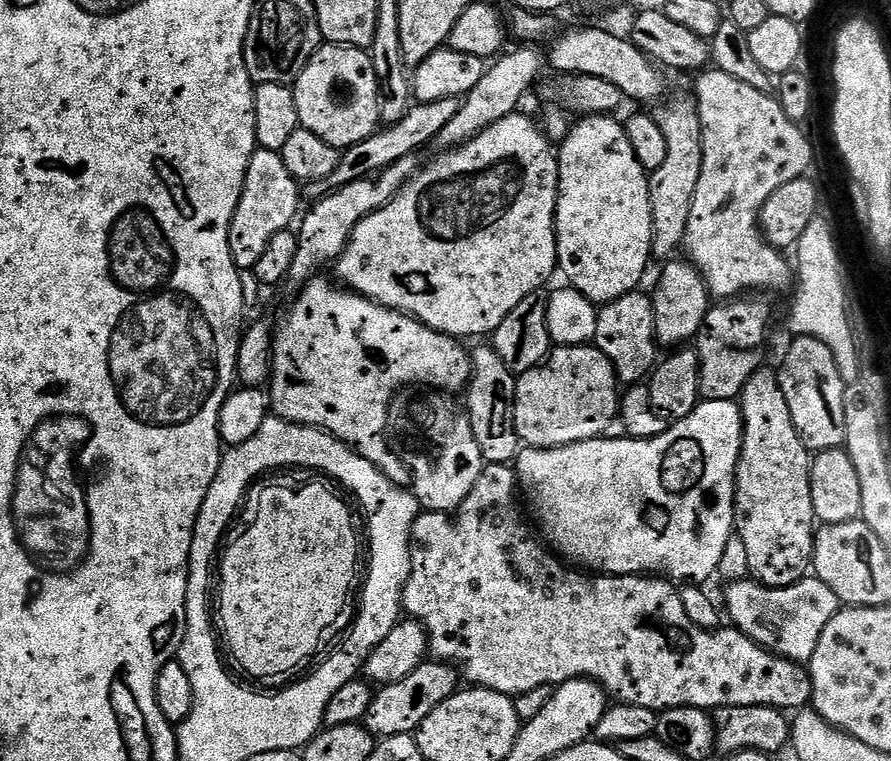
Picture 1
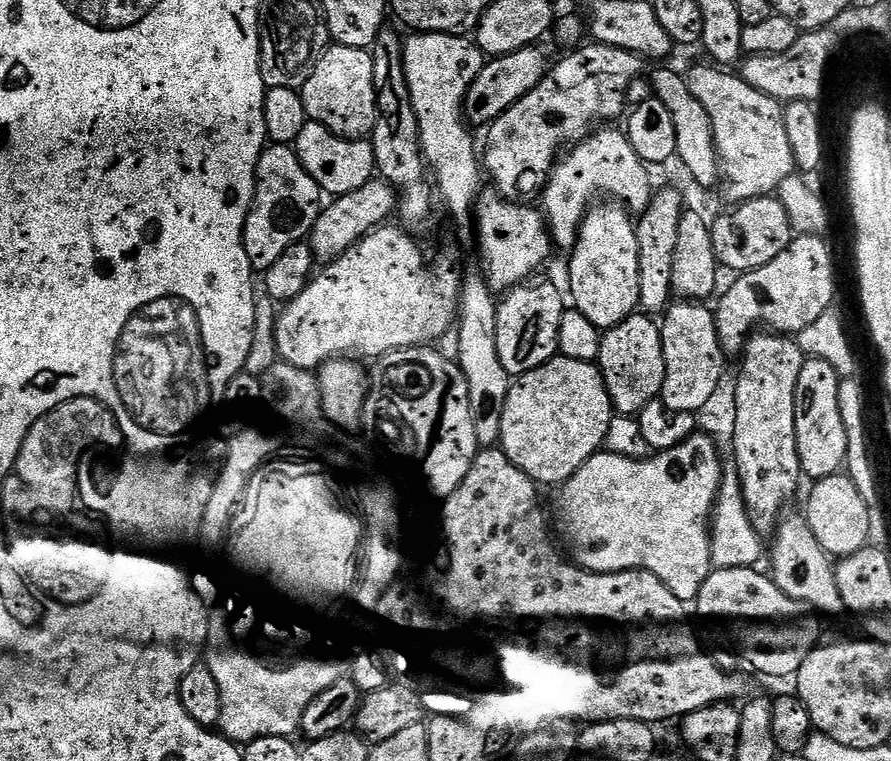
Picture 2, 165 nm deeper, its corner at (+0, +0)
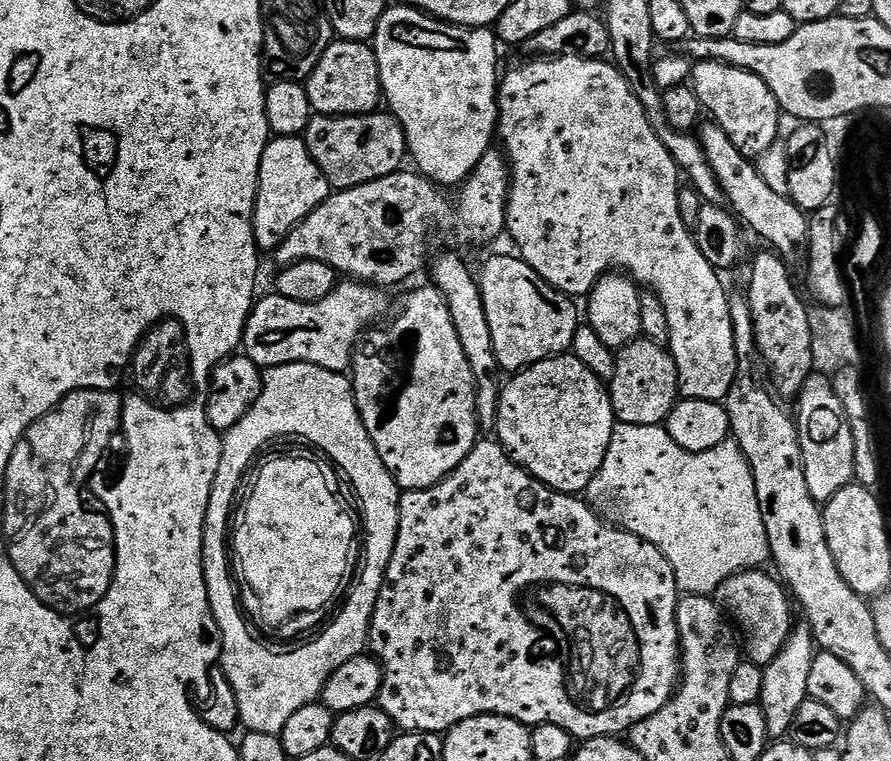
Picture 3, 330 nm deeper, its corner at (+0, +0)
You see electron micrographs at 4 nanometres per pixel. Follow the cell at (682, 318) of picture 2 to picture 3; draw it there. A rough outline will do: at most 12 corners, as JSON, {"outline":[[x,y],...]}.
{"outline":[[604,58],[498,84],[506,232],[559,292],[648,276],[686,400],[727,401],[721,273]]}

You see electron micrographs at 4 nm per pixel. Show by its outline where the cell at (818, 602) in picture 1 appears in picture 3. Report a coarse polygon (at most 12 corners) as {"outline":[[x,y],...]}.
{"outline":[[764,570],[714,594],[747,659],[766,666],[794,627],[793,601]]}

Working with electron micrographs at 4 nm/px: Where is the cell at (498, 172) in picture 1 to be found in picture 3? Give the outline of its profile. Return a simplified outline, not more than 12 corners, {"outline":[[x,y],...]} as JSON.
{"outline":[[341,279],[322,302],[269,294],[243,351],[261,370],[347,373],[389,315],[379,287]]}

